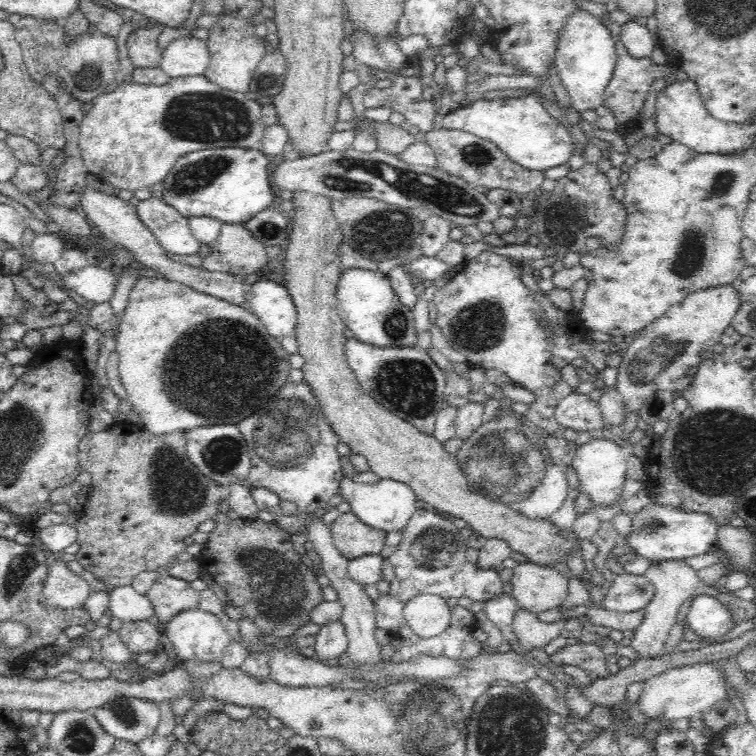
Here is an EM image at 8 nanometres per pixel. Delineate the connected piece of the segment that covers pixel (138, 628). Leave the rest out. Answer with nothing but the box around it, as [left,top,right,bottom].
[118,622,163,657]

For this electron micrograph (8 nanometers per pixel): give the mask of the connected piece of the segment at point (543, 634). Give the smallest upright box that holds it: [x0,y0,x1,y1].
[512,608,566,652]

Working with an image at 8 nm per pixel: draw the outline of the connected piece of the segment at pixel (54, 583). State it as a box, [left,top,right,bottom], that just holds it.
[43,555,91,610]

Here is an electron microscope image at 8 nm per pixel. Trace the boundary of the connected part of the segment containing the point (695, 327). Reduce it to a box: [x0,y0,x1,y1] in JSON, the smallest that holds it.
[616,284,741,415]

